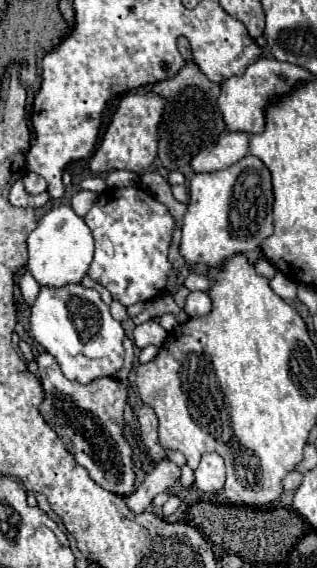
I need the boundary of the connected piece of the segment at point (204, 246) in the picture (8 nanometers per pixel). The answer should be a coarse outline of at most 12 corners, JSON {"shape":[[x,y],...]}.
{"shape":[[246,155],[192,177],[188,269],[272,235],[270,171]]}

